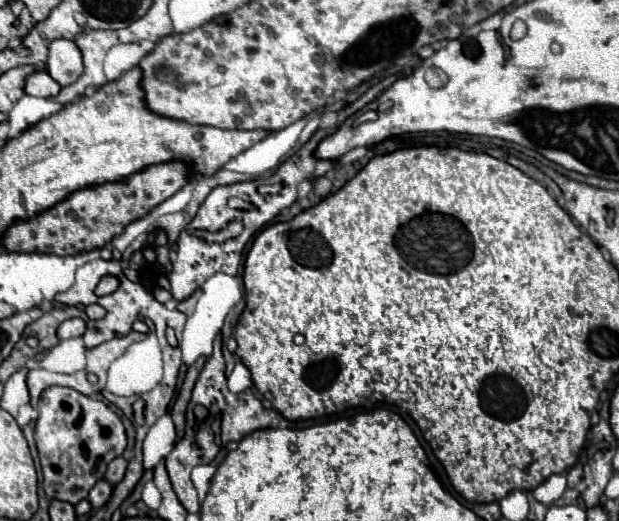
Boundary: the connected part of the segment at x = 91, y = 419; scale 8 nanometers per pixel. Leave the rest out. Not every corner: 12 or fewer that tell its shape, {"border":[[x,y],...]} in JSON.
{"border":[[46,388],[34,440],[48,498],[78,504],[126,448],[104,402]]}

